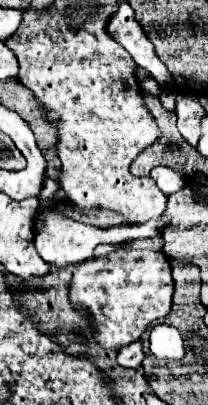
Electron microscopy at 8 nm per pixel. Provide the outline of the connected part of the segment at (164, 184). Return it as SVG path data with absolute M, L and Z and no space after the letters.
M164 166L152 168L152 180L158 184L158 188L160 188L166 196L174 194L176 190L180 190L180 188L186 184L186 180L184 180L184 176L182 176L180 172L174 172L172 168Z

